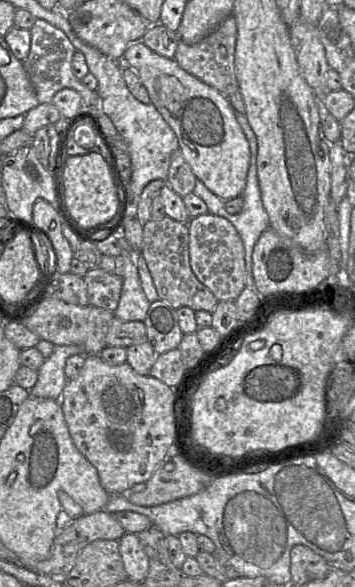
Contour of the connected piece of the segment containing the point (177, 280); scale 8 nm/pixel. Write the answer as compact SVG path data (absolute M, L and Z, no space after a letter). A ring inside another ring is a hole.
M169 217L160 221L149 220L143 226L140 253L146 261L160 300L168 302L174 309L188 307L193 311L214 311L218 299L199 281L190 265L188 223L181 223Z

